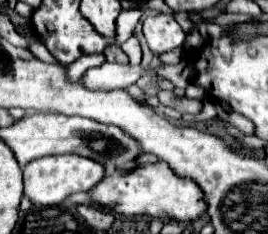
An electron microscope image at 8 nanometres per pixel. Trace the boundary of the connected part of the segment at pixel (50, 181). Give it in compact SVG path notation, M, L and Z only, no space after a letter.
M52 155L44 159L34 159L24 167L24 195L38 205L52 207L60 205L68 195L92 189L104 177L104 167L92 159L80 155Z

